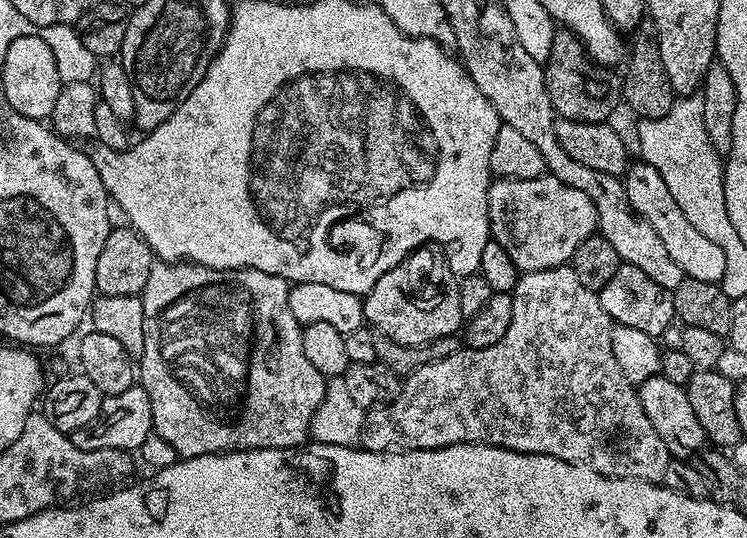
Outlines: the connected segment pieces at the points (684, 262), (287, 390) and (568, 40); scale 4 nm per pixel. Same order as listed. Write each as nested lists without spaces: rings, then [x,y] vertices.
[[[643,162],[629,163],[628,171],[622,177],[622,183],[626,190],[626,198],[630,206],[636,211],[637,216],[641,216],[650,226],[654,226],[658,238],[666,245],[666,250],[674,262],[689,280],[698,282],[710,282],[720,284],[724,275],[729,275],[729,268],[726,266],[726,258],[722,255],[722,250],[715,242],[710,242],[710,238],[705,238],[690,221],[686,214],[678,207],[678,202],[670,194],[666,182],[662,182],[662,174],[654,170],[654,166]]]
[[[187,262],[153,263],[150,278],[146,278],[142,293],[146,342],[142,354],[138,357],[138,384],[146,390],[150,398],[155,435],[170,442],[177,457],[201,456],[215,452],[245,452],[259,448],[299,448],[309,439],[308,427],[310,422],[316,419],[318,406],[322,406],[326,377],[318,374],[318,370],[314,370],[314,365],[306,359],[306,354],[302,354],[302,325],[296,321],[294,314],[290,314],[289,287],[289,281],[278,274],[266,274],[253,268],[218,270]]]
[[[569,30],[557,31],[554,38],[554,46],[550,46],[550,58],[543,65],[546,90],[550,94],[553,113],[561,120],[573,120],[574,122],[590,122],[591,124],[603,124],[611,121],[612,111],[622,104],[622,80],[615,76],[611,67],[601,67],[588,56],[584,44],[575,33]]]

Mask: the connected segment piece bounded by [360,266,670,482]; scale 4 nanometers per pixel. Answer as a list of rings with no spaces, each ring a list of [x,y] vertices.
[[[561,266],[558,268],[543,268],[537,272],[525,272],[517,279],[516,287],[510,293],[512,297],[512,305],[514,306],[514,314],[510,317],[510,326],[506,329],[506,334],[502,334],[502,338],[498,342],[494,342],[494,346],[486,346],[485,348],[469,348],[461,347],[460,351],[450,354],[441,360],[435,360],[429,364],[423,364],[418,370],[414,370],[409,376],[403,377],[402,387],[398,398],[394,398],[394,402],[382,404],[378,408],[367,409],[364,417],[364,429],[360,435],[360,444],[366,452],[387,452],[389,450],[411,450],[413,448],[445,448],[446,446],[454,446],[455,444],[489,444],[495,448],[505,448],[506,450],[514,450],[515,452],[525,452],[526,454],[542,454],[543,456],[553,456],[559,460],[565,460],[571,464],[581,464],[590,470],[594,470],[603,476],[613,476],[619,480],[647,480],[649,482],[663,481],[666,474],[666,466],[669,462],[668,447],[666,442],[662,442],[662,438],[658,438],[658,430],[654,430],[654,426],[650,426],[650,418],[646,418],[646,410],[642,410],[640,402],[640,393],[626,378],[626,374],[622,374],[622,366],[618,366],[618,362],[614,359],[614,346],[610,346],[610,338],[612,337],[612,329],[614,322],[606,314],[606,310],[602,310],[602,302],[599,295],[590,290],[586,290],[586,286],[582,286],[582,282],[578,282],[578,277],[574,274],[574,270],[570,266]]]

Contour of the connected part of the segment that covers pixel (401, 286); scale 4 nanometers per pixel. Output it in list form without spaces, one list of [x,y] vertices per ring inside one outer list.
[[[421,246],[415,248],[398,266],[386,270],[378,282],[374,282],[367,296],[363,297],[365,321],[379,335],[390,338],[399,344],[428,344],[443,336],[456,336],[461,331],[466,317],[462,314],[462,305],[458,302],[459,279],[450,270],[448,257],[439,247]]]

